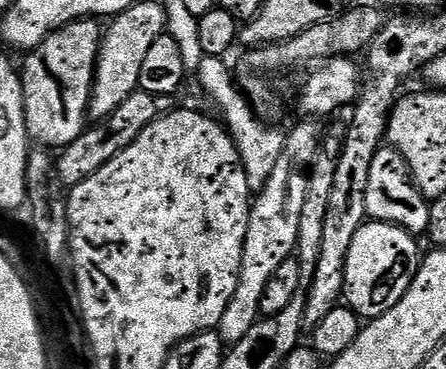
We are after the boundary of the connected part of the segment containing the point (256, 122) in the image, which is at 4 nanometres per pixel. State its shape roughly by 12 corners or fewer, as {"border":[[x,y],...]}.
{"border":[[222,57],[201,84],[232,136],[250,193],[260,194],[286,133],[258,118]]}

